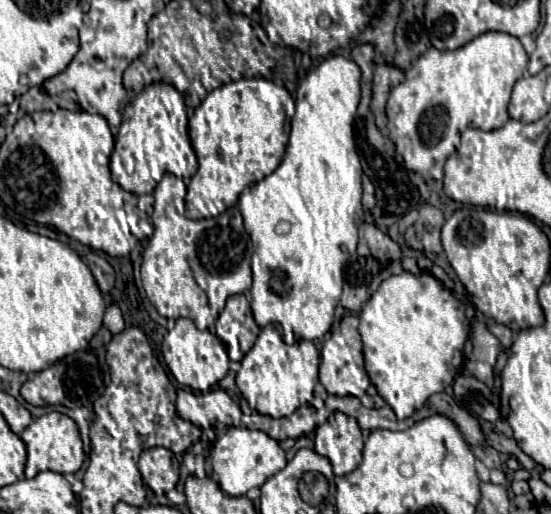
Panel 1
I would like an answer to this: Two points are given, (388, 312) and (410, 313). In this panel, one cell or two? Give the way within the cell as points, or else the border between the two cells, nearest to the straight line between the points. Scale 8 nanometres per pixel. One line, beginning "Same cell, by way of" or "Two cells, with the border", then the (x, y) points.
Same cell, by way of (402, 305)

